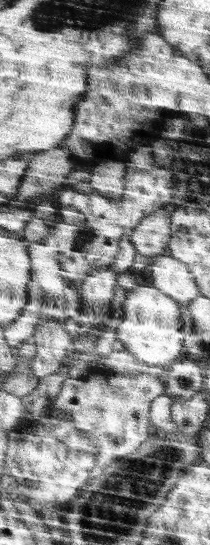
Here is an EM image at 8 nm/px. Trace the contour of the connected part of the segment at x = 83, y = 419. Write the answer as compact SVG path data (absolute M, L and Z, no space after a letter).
M96 369L81 378L70 377L54 407L100 444L99 470L106 470L128 454L138 452L154 433L151 410L156 399L167 397L166 381L150 374L128 374Z

